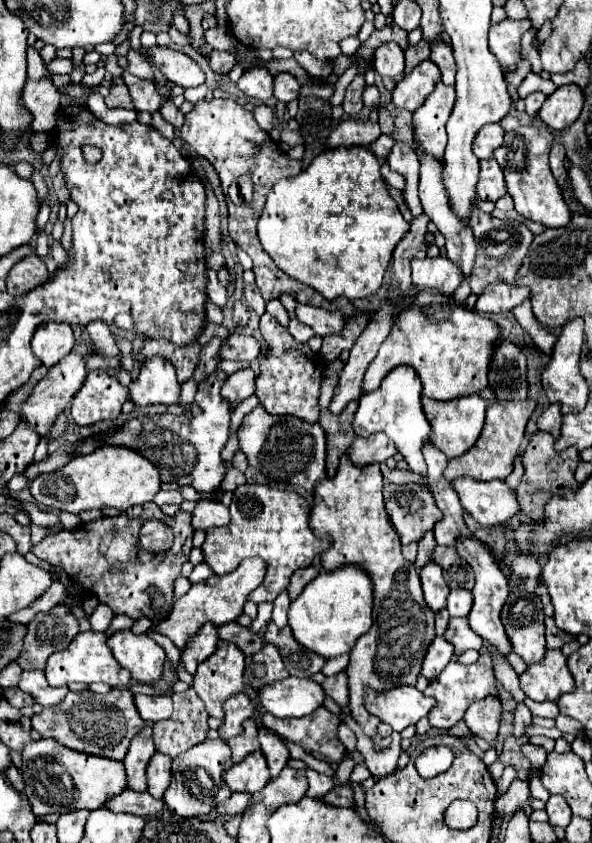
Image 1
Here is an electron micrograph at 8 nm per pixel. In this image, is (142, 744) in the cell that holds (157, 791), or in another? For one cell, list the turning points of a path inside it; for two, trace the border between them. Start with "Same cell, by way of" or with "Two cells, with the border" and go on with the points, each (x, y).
Two cells, with the border (147, 791), (148, 783), (146, 770), (148, 767), (148, 762), (150, 762), (152, 756), (156, 752)

